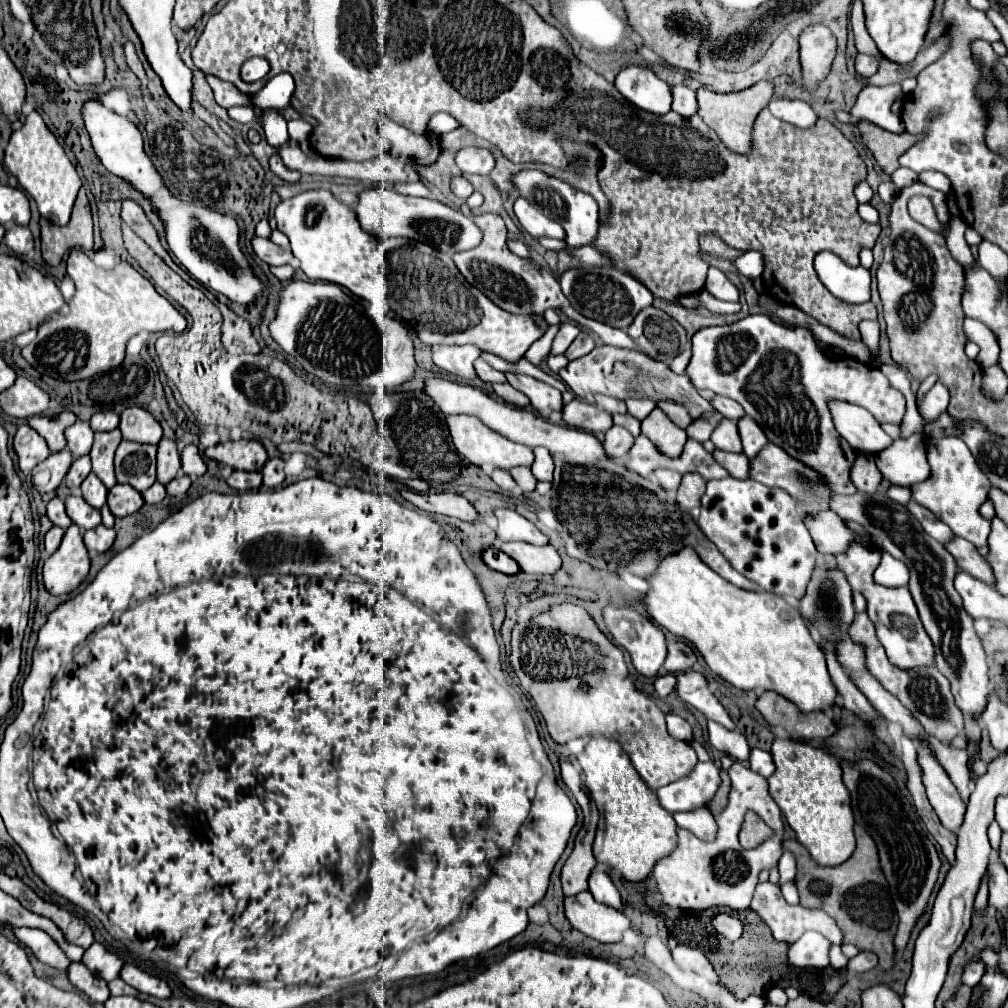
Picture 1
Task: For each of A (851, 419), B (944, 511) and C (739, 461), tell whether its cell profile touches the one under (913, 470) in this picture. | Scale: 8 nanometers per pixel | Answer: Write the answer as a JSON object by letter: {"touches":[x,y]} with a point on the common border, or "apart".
{"A":{"touches":[885,449]},"B":{"touches":[927,462]},"C":"apart"}

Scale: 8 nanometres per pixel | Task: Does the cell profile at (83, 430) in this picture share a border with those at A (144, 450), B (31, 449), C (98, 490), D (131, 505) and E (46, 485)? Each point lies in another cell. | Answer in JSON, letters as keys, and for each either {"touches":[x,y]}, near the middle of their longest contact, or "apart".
{"A":"apart","B":"apart","C":"apart","D":"apart","E":{"touches":[70,452]}}

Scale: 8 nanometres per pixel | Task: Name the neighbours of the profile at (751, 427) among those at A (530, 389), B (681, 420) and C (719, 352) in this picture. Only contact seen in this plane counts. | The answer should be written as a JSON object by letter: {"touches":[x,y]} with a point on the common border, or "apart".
{"A":"apart","B":"apart","C":{"touches":[759,426]}}

